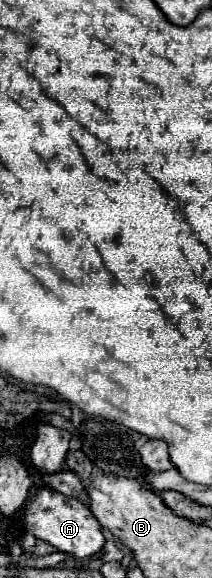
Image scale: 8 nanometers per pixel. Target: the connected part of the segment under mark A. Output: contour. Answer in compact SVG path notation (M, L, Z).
M49 487L39 489L25 503L25 531L35 539L41 539L63 553L71 553L73 557L89 557L97 553L105 545L105 537L101 535L101 525L93 517L91 509L73 497L65 497L63 493L51 490Z

